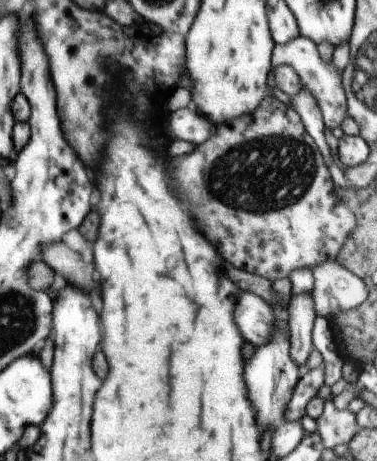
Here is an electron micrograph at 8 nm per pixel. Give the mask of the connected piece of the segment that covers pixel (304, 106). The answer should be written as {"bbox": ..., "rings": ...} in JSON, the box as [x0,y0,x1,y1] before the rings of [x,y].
{"bbox":[290,86,333,166],"rings":[[[302,86],[298,91],[298,95],[290,98],[290,103],[294,107],[294,111],[299,115],[308,135],[316,141],[318,150],[322,153],[326,165],[330,166],[333,163],[332,153],[328,148],[324,131],[326,131],[325,123],[322,119],[322,114],[316,99],[310,95],[310,91]]]}

